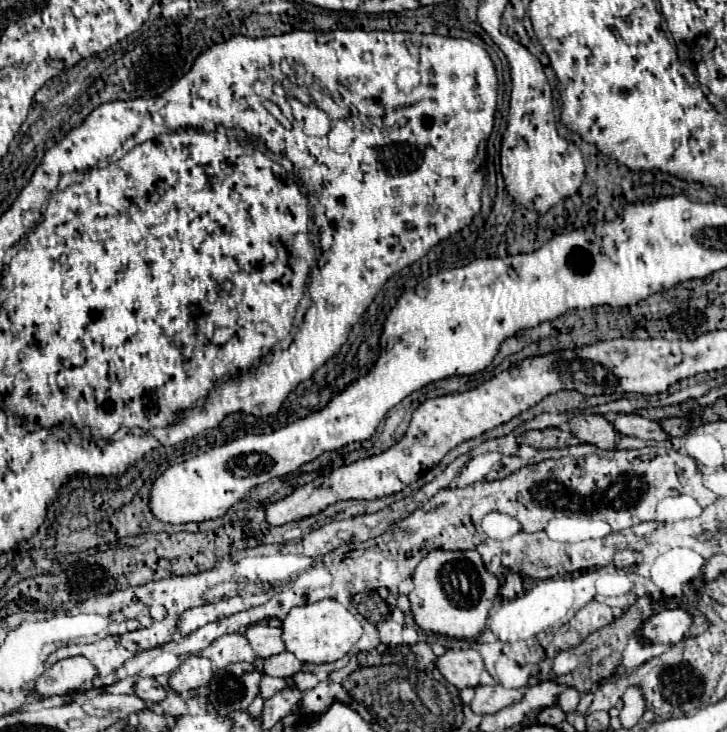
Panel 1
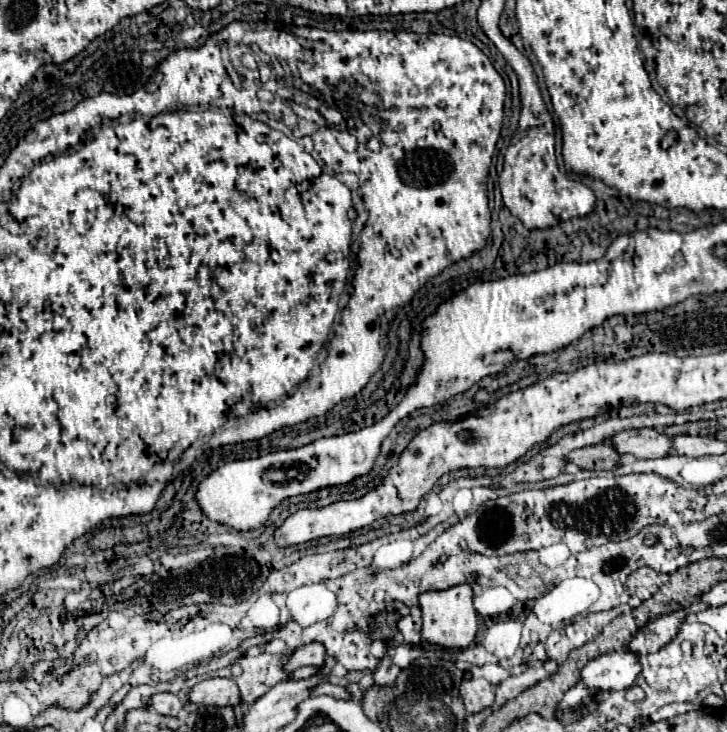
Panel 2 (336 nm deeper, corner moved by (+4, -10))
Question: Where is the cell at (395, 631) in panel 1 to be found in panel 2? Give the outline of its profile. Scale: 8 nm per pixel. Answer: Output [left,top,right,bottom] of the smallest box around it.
[374,655,400,687]

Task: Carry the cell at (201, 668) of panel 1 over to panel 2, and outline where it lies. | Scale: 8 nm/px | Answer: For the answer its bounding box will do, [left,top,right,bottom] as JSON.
[190,677,240,707]

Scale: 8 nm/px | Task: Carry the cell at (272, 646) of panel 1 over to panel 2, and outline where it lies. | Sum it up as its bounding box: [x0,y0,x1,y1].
[284,643,326,673]

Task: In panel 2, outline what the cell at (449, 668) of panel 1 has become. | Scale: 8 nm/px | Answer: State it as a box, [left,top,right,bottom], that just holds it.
[460,677,494,713]

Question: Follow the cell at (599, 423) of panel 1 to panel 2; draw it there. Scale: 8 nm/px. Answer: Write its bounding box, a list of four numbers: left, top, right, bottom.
[610,429,670,459]

